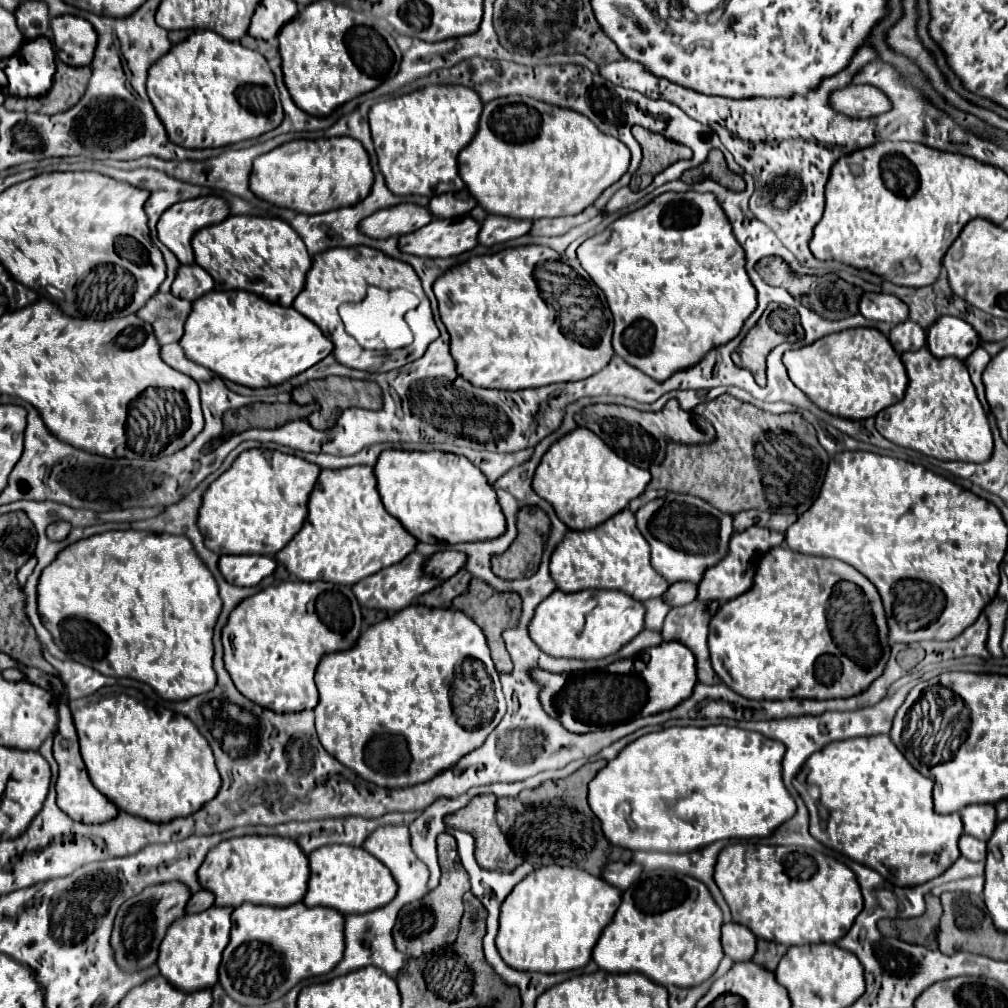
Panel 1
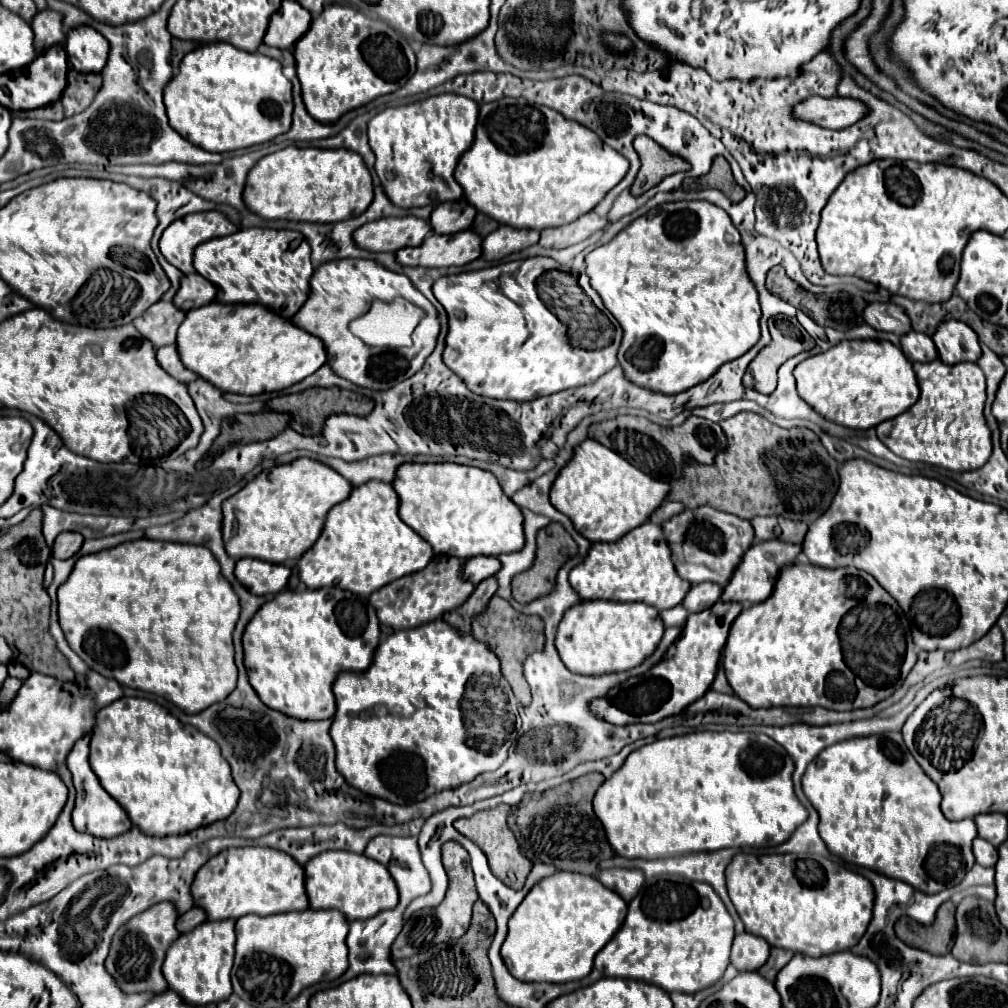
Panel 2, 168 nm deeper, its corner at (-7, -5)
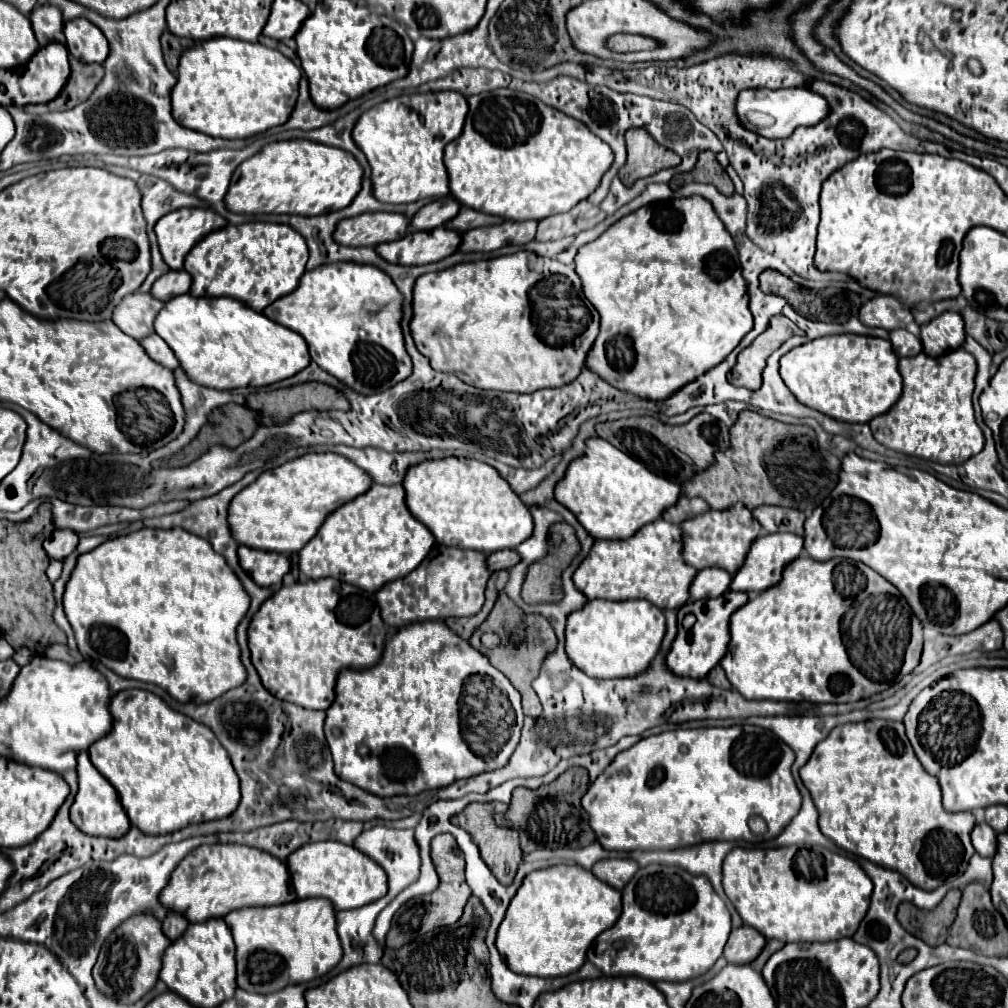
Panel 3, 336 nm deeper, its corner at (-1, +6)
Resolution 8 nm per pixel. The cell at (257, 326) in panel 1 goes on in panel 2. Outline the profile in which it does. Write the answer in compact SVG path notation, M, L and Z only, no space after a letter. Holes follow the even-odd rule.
M212 301L186 313L176 335L182 363L216 389L260 395L300 383L326 363L322 341L262 305L224 305Z

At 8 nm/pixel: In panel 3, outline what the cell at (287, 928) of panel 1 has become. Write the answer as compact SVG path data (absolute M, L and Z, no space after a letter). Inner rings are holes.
M326 898L294 900L268 908L240 908L232 910L226 918L236 944L236 984L238 988L254 994L270 994L282 990L286 984L308 982L330 972L342 958L340 938L336 934L336 912Z

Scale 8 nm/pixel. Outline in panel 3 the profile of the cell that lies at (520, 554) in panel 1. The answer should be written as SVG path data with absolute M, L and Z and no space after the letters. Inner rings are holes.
M556 522L550 526L548 532L548 554L540 560L536 560L534 564L528 566L526 570L526 578L522 584L522 600L526 604L536 604L536 602L554 602L562 598L562 582L560 582L560 574L562 570L572 562L572 558L580 552L580 542L576 538L576 532L570 524L566 522Z

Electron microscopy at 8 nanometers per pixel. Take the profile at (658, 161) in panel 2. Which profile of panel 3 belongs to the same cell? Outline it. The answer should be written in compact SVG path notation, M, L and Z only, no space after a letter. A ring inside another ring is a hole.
M630 128L626 132L626 150L628 160L618 172L618 178L626 186L634 184L638 178L680 164L680 158L672 150L660 146L644 128Z

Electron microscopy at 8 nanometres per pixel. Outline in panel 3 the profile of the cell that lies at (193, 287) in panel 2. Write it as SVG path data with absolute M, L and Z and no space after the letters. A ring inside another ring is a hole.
M170 270L164 276L160 276L150 294L162 302L168 302L170 298L178 294L188 294L190 292L190 274L186 270Z

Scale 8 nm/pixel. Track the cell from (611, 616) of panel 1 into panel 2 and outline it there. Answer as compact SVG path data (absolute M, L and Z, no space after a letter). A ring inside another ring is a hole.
M582 601L566 611L558 625L556 647L562 663L578 675L606 675L628 671L648 659L664 635L660 611L644 603Z

